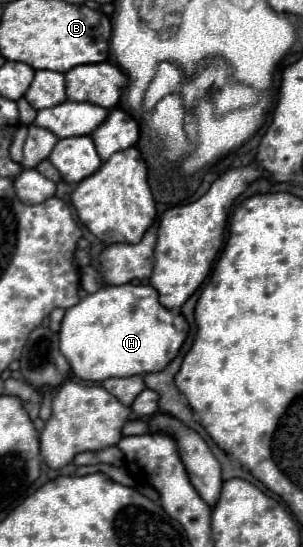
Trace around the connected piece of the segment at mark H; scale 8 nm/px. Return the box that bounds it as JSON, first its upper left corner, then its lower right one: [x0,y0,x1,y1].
[59,285,189,383]

